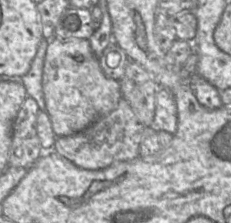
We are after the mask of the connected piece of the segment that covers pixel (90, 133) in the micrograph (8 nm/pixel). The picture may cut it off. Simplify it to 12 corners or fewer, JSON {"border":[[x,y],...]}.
{"border":[[121,97],[54,152],[85,170],[139,157],[145,126]]}

